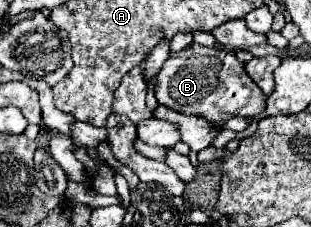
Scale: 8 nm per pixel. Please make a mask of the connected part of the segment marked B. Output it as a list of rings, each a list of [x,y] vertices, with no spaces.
[[[192,44],[188,50],[170,56],[162,66],[162,72],[156,76],[156,100],[168,108],[174,108],[182,114],[194,114],[208,120],[214,128],[222,130],[224,124],[234,116],[258,116],[266,110],[264,92],[252,82],[252,78],[244,72],[244,64],[232,54],[218,48],[206,48],[200,44]]]

